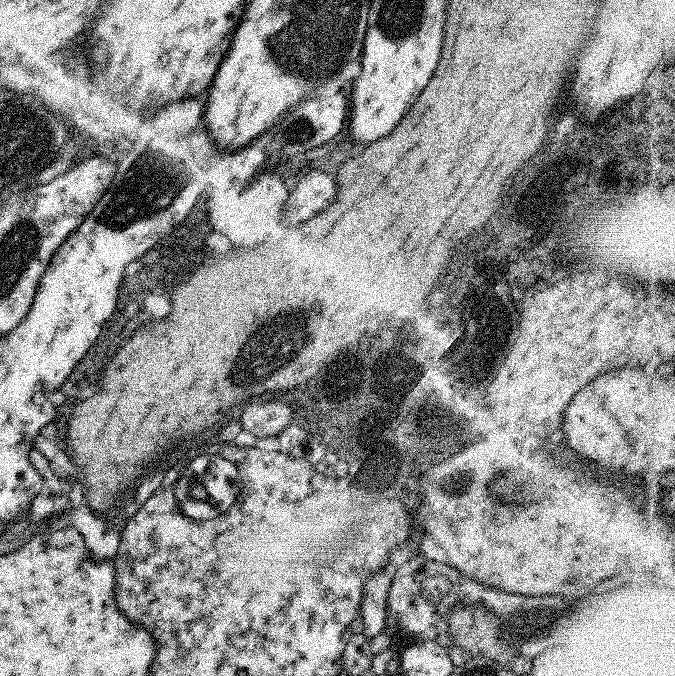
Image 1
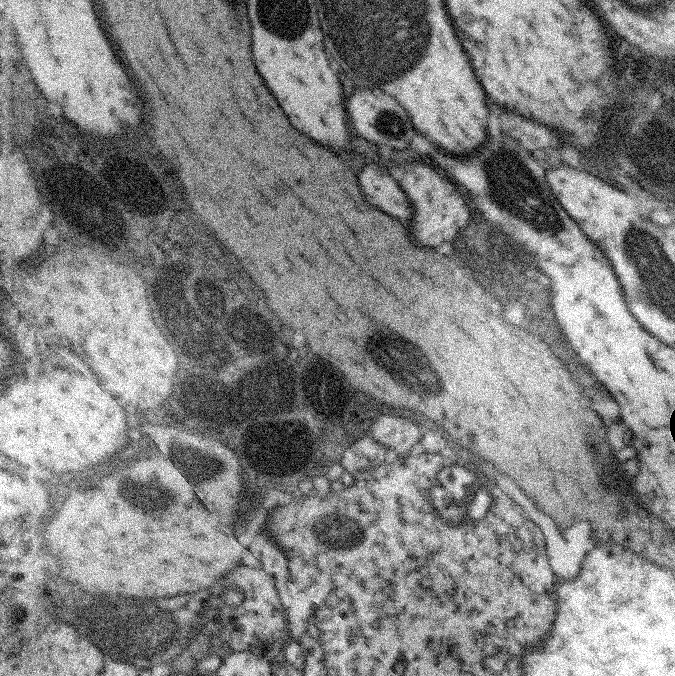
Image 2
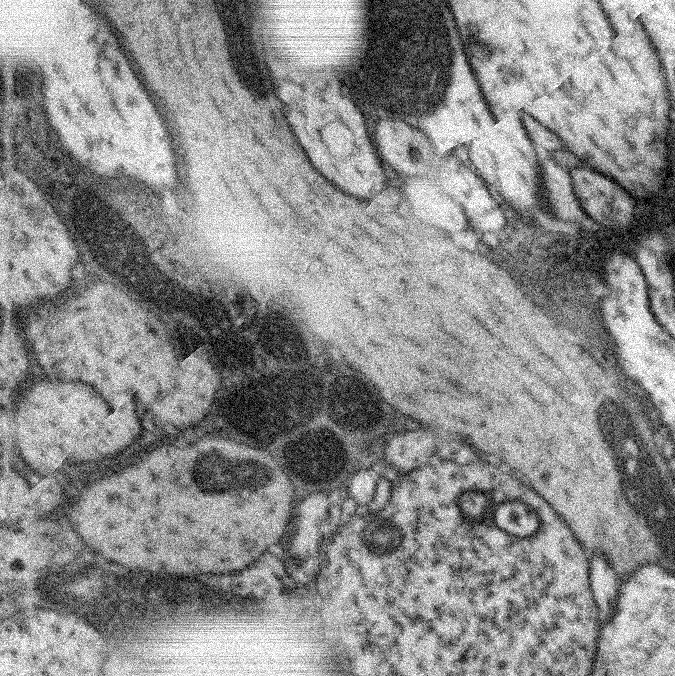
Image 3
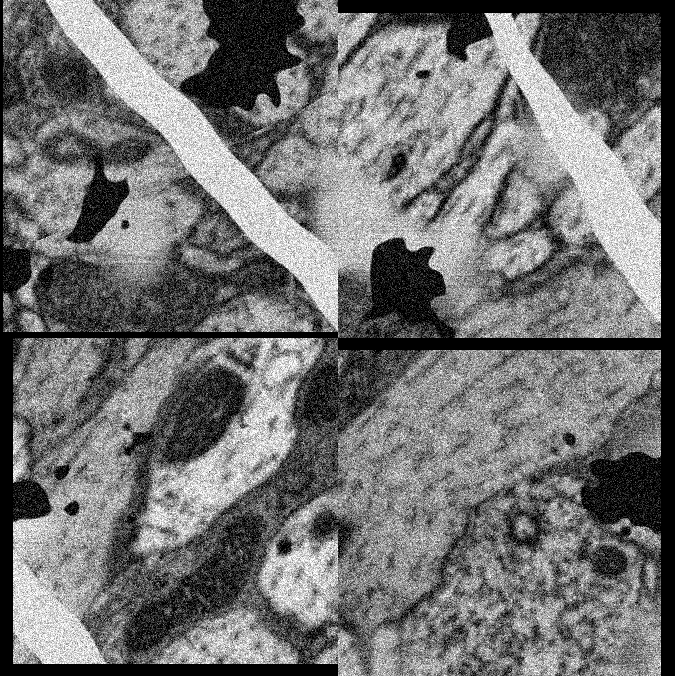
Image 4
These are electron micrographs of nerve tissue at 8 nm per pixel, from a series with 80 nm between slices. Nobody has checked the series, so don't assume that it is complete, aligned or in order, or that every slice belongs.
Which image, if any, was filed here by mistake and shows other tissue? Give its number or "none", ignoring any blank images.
none

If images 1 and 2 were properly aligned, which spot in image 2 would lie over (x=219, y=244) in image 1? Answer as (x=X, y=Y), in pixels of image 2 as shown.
(x=444, y=252)

